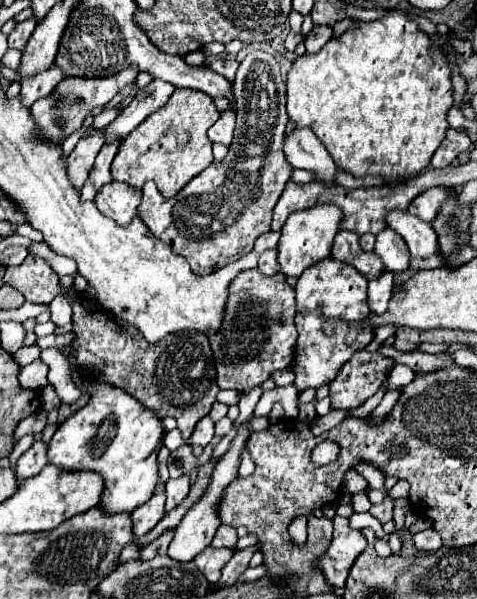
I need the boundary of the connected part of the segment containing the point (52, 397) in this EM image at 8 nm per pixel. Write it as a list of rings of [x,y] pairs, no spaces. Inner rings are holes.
[[[47,384],[47,386],[41,390],[41,404],[43,404],[43,410],[45,410],[45,412],[59,410],[61,398],[57,396],[57,392],[55,392],[55,388],[53,388],[51,384]]]

